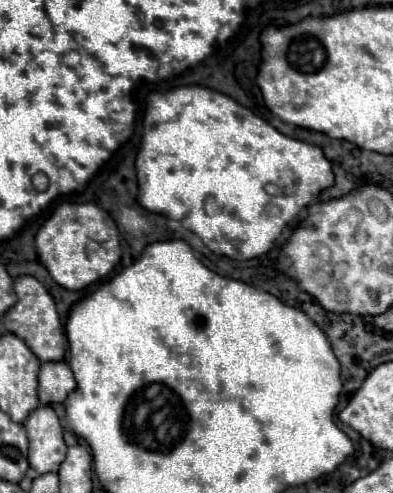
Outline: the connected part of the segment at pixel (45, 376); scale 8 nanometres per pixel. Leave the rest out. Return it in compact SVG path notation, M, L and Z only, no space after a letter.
M45 362L39 370L39 402L55 404L63 402L69 392L75 390L73 372L67 362Z

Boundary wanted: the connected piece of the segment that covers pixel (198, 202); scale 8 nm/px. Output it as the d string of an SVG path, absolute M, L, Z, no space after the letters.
M179 86L149 94L135 168L139 206L181 222L195 232L211 252L233 260L249 260L269 252L275 242L273 238L279 238L283 228L323 188L333 184L331 162L319 146L281 134L227 94L205 86Z

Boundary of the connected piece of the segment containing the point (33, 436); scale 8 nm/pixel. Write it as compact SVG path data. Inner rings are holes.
M37 406L25 420L29 436L29 464L39 474L57 472L65 460L67 446L63 442L63 428L51 406Z

